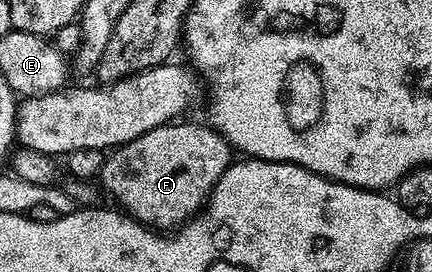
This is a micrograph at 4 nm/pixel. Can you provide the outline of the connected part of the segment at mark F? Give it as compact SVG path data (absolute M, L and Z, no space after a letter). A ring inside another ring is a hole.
M175 120L167 125L157 126L144 132L144 136L136 136L136 140L111 149L97 176L97 181L102 182L103 188L119 202L115 203L125 213L135 222L141 222L143 226L158 232L170 232L191 221L205 207L220 176L234 160L230 142L217 129L186 121Z

